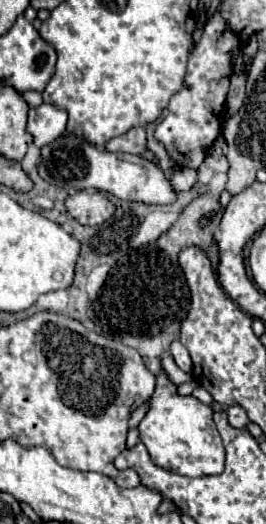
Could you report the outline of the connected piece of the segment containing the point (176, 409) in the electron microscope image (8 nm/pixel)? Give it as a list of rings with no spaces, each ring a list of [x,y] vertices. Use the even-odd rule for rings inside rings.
[[[147,357],[143,359],[149,371],[157,375],[157,389],[149,399],[151,407],[143,417],[143,421],[139,423],[141,441],[145,443],[153,461],[163,469],[169,469],[177,475],[187,475],[187,477],[221,473],[225,463],[225,449],[213,423],[213,409],[209,405],[203,405],[191,395],[179,397],[175,393],[175,385],[169,383],[165,373],[161,371],[159,359],[147,359]]]

